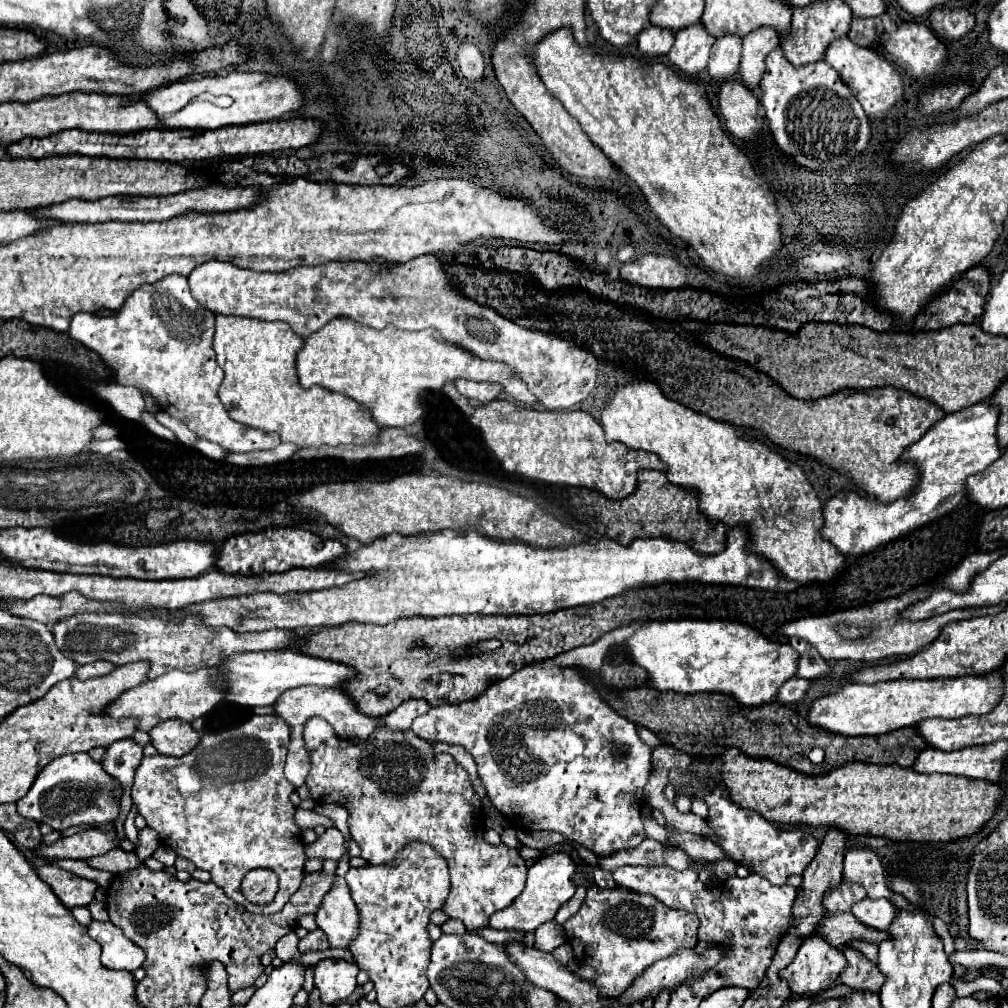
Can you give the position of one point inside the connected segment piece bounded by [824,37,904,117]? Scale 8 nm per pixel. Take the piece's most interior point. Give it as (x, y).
(874, 82)

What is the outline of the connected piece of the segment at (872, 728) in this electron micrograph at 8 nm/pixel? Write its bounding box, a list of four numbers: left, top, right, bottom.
[810,669,1004,735]

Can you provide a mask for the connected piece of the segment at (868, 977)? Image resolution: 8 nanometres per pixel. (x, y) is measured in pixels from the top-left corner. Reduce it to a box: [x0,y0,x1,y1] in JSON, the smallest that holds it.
[840,947,886,993]

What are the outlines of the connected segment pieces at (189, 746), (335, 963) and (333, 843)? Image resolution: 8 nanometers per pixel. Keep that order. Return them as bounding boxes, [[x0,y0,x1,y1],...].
[[152,719,203,757],[314,959,358,1005],[306,827,346,861]]

